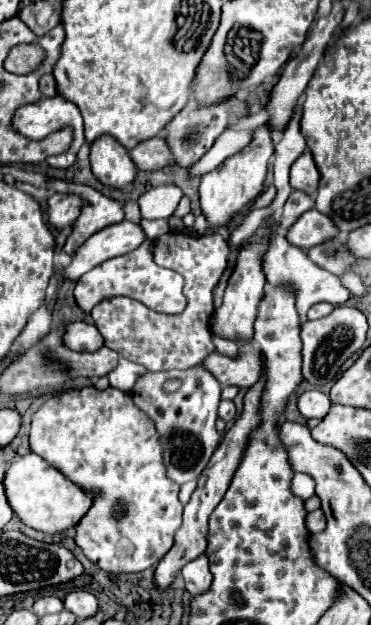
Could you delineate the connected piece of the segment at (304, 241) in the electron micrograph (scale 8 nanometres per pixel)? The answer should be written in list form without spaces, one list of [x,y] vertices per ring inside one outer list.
[[[316,208],[304,212],[294,226],[286,232],[286,240],[294,246],[300,246],[304,250],[322,244],[324,240],[330,240],[338,234],[336,226],[328,216],[322,216]]]

